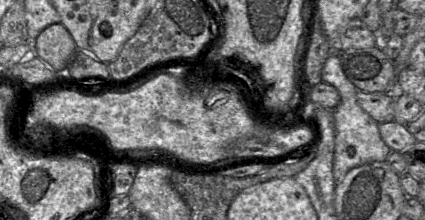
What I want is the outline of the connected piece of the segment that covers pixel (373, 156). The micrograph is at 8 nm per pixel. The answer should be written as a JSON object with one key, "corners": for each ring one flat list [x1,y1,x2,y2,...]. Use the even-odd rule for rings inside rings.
{"corners":[[332,52,329,57,324,62,321,79,323,82,334,86,340,95,339,104,332,110,333,120,335,128,335,141,334,141,334,156,333,156,333,166,332,173,335,181,335,186,337,183,341,182,345,177,346,173,354,167,361,166,366,163,386,161,391,149,382,140,377,123,366,111,364,111,357,102,357,92,359,91,355,85,353,85,348,78,345,76,341,64,340,58,337,56,339,52]]}

